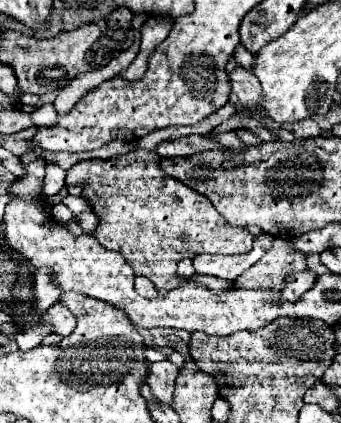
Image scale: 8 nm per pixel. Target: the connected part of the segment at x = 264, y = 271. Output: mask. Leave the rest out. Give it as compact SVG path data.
M274 237L270 251L266 251L262 259L252 265L246 273L242 273L234 281L234 287L270 289L280 293L284 277L290 271L304 271L304 269L306 269L306 257L292 249L292 239Z

